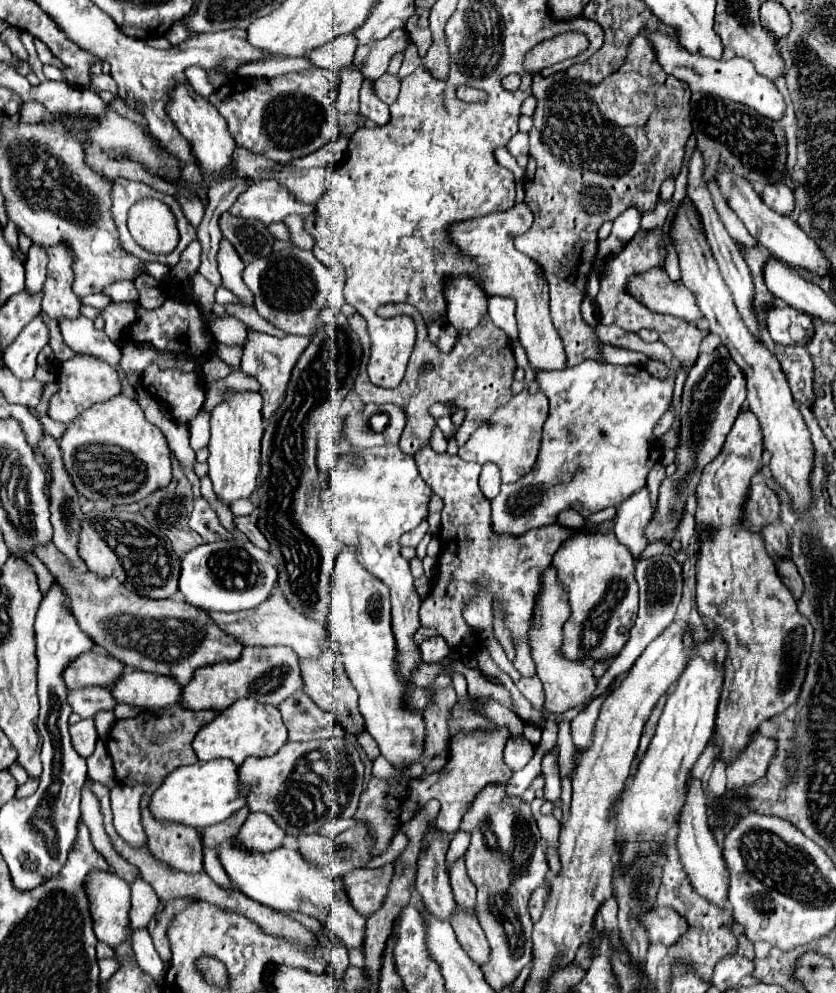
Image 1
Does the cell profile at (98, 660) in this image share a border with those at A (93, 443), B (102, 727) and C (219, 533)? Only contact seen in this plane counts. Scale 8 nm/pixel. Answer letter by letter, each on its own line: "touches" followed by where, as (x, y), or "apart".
A: apart
B: apart
C: apart

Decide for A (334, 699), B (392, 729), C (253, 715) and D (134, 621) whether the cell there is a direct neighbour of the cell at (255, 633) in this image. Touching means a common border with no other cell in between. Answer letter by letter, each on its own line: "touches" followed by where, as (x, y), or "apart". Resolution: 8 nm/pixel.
A: touches (316, 655)
B: touches (327, 633)
C: apart
D: touches (223, 630)

